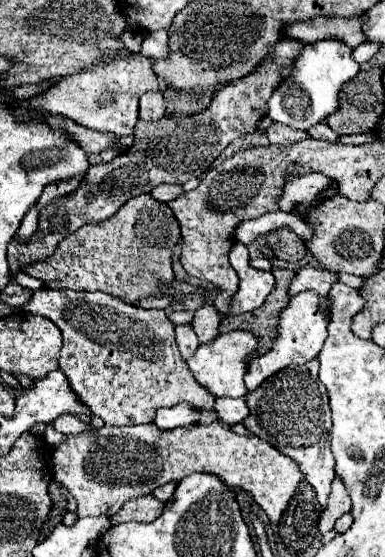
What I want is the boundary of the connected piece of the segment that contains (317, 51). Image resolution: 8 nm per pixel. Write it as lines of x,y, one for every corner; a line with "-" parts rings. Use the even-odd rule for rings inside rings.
326,38
314,44
306,44
300,56
294,58
290,74
280,80
276,90
268,100
268,118
298,130
308,130
310,126
322,122
328,114
338,108
340,86
352,80
360,70
360,64
352,58
352,48
340,40

